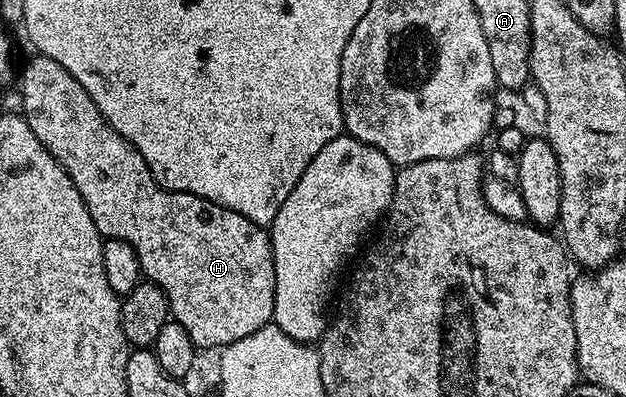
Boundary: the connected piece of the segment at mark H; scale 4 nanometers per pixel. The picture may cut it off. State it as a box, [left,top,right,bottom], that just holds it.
[18,53,274,349]

